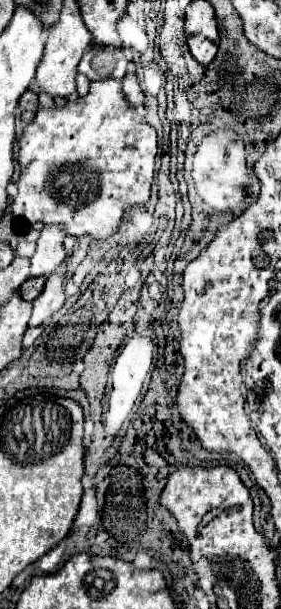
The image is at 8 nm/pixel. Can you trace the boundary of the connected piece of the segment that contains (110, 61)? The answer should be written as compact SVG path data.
M94 46L90 48L78 64L78 72L90 80L116 78L122 80L128 72L128 60L124 52L112 46Z

